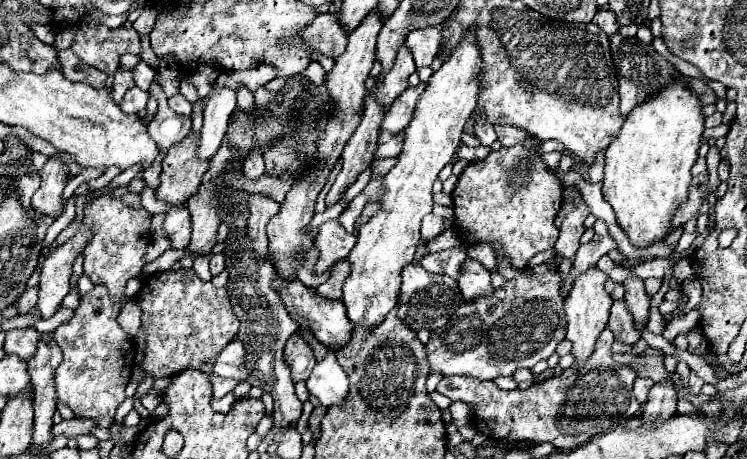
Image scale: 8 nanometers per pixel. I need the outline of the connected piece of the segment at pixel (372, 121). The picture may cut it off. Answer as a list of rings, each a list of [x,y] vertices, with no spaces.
[[[376,87],[370,93],[366,93],[366,97],[364,97],[364,103],[366,103],[364,117],[362,117],[360,125],[356,127],[356,131],[352,133],[352,137],[348,139],[348,143],[344,147],[344,153],[342,153],[342,169],[340,169],[334,185],[330,187],[330,191],[326,195],[326,207],[338,203],[340,197],[342,197],[342,193],[374,161],[376,139],[378,139],[382,117],[384,117],[382,107],[374,99],[374,93],[376,93]]]

